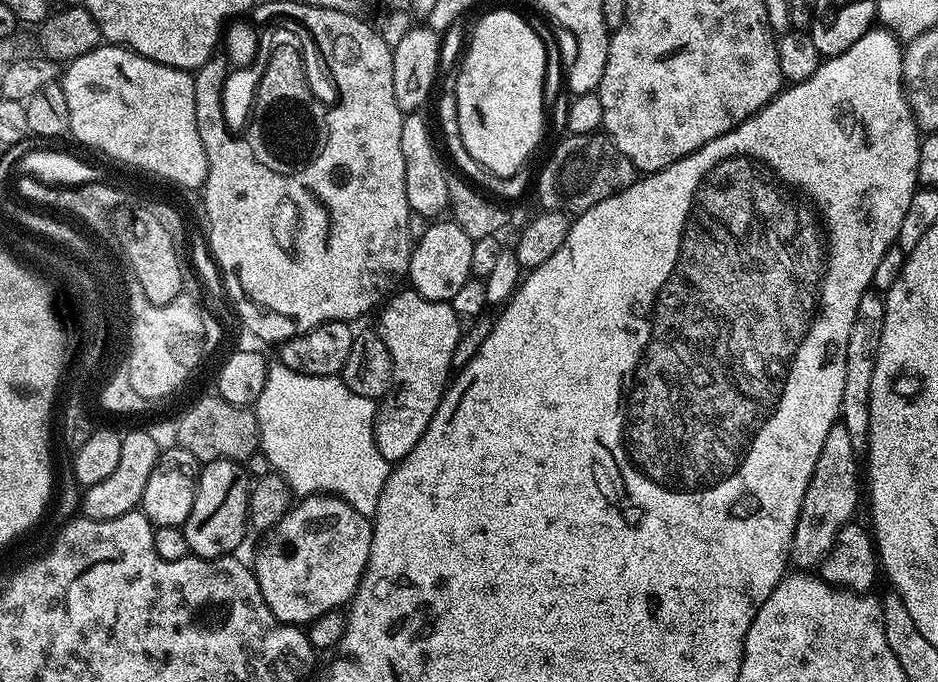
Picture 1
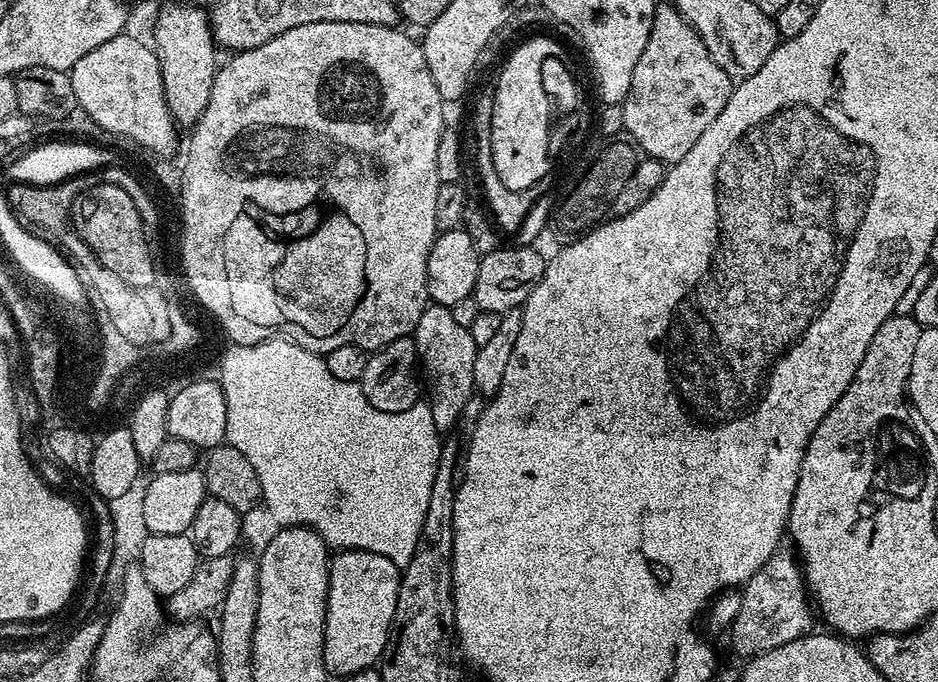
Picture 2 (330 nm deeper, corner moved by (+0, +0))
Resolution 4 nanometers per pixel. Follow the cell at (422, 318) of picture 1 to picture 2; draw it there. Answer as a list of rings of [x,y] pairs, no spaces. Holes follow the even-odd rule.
[[[429,303],[422,318],[418,318],[414,339],[416,354],[422,365],[423,375],[426,377],[426,388],[432,391],[430,403],[434,414],[434,426],[437,433],[448,434],[452,427],[460,423],[463,407],[472,394],[474,382],[474,358],[477,344],[468,333],[468,324],[456,317],[457,313],[450,308],[443,308],[440,304]]]

